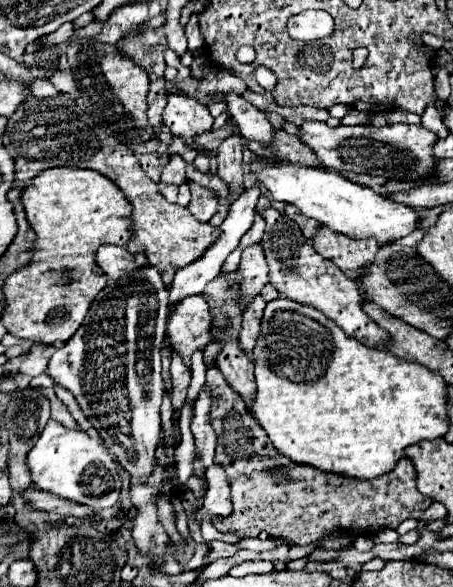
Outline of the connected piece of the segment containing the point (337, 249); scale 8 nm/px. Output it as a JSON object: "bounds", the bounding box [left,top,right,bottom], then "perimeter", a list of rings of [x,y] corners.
{"bounds":[311,224,379,280],"perimeter":[[[325,224],[319,226],[311,242],[321,256],[333,260],[353,280],[357,280],[361,270],[373,262],[373,256],[379,248],[375,238],[351,238],[343,232],[331,230]]]}

